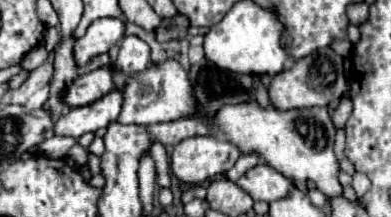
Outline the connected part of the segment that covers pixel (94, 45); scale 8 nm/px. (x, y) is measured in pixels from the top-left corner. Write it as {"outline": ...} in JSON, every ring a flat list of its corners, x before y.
{"outline":[[103,17,89,25,87,33,75,43,75,61,79,67,101,53,107,53,125,35,125,21,121,17]]}

